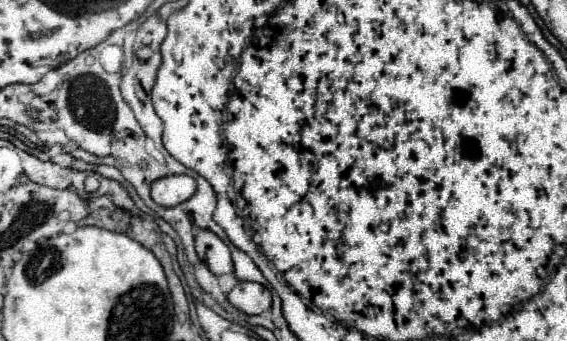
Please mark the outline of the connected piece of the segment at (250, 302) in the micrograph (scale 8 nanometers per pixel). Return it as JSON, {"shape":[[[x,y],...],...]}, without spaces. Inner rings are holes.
{"shape":[[[238,282],[236,288],[228,294],[228,300],[244,314],[262,314],[270,310],[272,304],[270,290],[256,282]]]}

